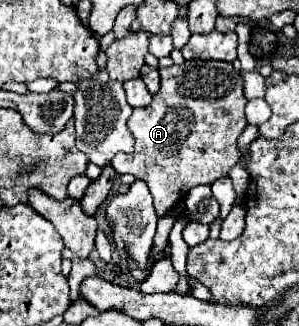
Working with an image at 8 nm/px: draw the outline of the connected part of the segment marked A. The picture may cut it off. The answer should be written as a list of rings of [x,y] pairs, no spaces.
[[[185,61],[183,65],[171,65],[159,69],[161,87],[153,95],[149,107],[133,109],[129,117],[129,129],[135,137],[135,151],[129,155],[113,157],[111,165],[117,173],[131,173],[143,179],[149,185],[153,195],[153,207],[157,215],[165,215],[175,203],[183,201],[191,187],[213,183],[221,177],[227,177],[229,169],[239,161],[239,151],[235,147],[237,137],[245,131],[245,95],[243,95],[243,79],[233,69],[231,63],[225,61]]]

